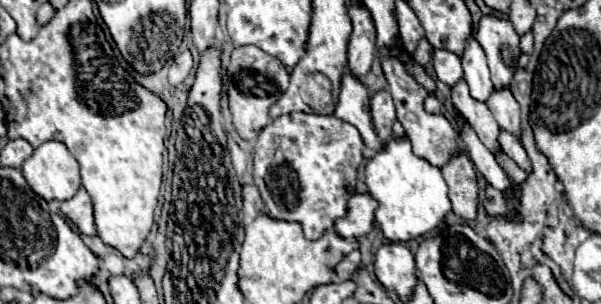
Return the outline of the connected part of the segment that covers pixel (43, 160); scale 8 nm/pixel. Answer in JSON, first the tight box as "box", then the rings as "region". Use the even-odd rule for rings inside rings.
{"box":[23,141,81,201],"region":[[[49,141],[23,163],[23,177],[45,201],[67,201],[81,187],[79,163],[63,143]]]}

